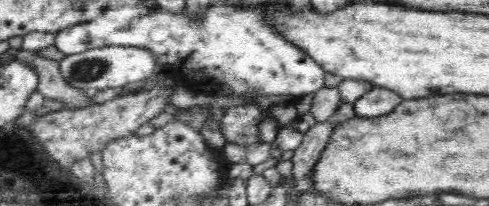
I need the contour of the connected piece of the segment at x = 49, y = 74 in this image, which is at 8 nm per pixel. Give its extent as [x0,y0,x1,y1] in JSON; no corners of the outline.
[17,50,97,109]

